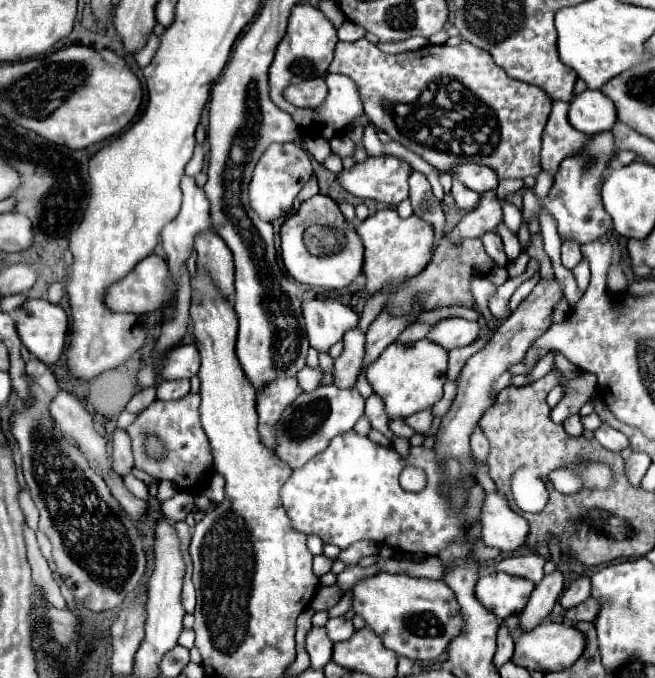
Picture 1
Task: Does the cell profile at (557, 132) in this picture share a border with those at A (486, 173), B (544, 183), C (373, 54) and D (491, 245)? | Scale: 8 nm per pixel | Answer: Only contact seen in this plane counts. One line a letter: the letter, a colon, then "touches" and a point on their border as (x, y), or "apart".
A: apart
B: touches (548, 172)
C: touches (541, 136)
D: apart

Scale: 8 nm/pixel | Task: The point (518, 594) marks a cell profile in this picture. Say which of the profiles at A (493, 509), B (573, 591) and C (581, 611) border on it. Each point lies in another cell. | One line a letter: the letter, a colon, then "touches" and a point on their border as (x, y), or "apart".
A: apart
B: apart
C: apart

